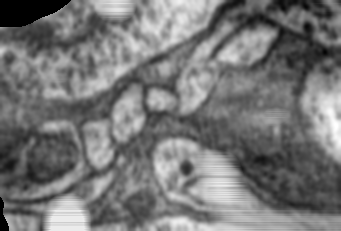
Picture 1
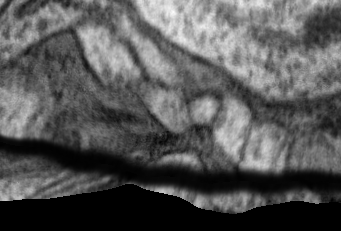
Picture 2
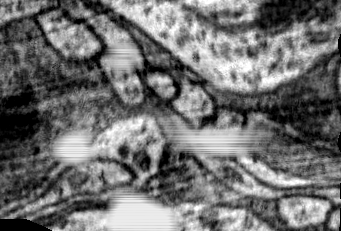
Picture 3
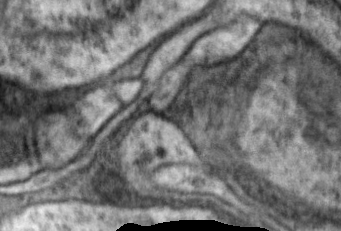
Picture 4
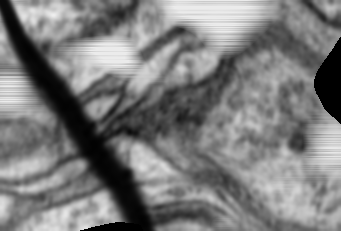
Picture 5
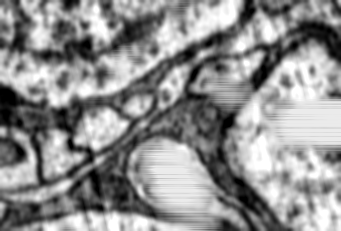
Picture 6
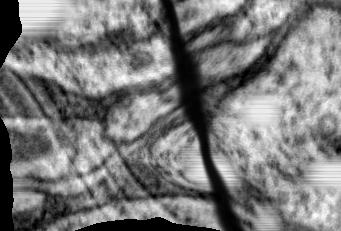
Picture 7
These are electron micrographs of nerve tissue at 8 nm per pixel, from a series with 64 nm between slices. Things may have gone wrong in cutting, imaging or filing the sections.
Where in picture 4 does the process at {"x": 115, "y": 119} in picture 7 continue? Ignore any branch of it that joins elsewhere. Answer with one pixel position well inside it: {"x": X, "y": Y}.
{"x": 93, "y": 111}

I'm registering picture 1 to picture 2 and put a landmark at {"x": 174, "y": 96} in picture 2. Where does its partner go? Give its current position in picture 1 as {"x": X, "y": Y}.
{"x": 182, "y": 84}

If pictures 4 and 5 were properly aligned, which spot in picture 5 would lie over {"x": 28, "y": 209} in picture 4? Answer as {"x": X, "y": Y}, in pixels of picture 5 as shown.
{"x": 49, "y": 212}

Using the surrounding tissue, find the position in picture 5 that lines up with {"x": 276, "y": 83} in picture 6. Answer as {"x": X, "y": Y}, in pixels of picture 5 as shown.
{"x": 239, "y": 76}

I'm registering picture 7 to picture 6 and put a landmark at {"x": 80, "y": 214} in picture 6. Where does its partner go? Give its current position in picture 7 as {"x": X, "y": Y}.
{"x": 115, "y": 205}

